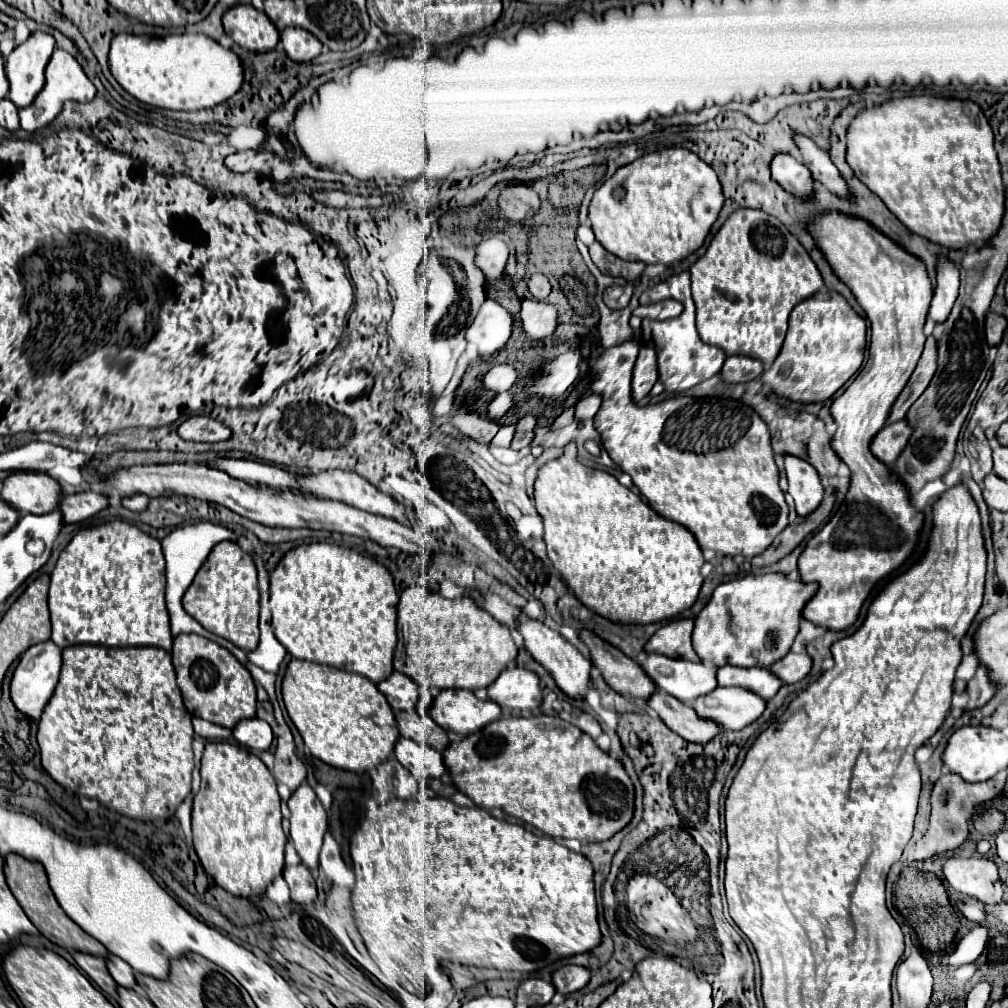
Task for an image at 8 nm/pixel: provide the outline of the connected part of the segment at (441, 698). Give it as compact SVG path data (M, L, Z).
M444 689L430 707L430 717L446 731L470 735L500 717L500 707L486 699L478 699L466 689Z

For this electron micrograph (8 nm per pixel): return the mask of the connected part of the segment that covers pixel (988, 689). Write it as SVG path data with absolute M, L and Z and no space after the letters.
M980 665L974 679L968 683L968 695L970 695L968 709L982 707L992 699L992 695L996 693L996 685L992 685L992 681L988 681L988 679L990 679L988 669L984 665Z

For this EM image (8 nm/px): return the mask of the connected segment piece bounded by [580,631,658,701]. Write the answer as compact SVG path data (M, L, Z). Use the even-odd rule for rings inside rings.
M582 631L580 639L590 649L590 661L602 671L602 677L616 693L648 701L648 697L658 691L656 683L644 673L644 669L620 649L612 647L590 631Z

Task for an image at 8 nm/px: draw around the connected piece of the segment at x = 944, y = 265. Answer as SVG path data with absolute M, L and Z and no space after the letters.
M940 259L938 285L934 289L934 299L928 313L934 319L934 323L946 321L956 297L958 297L958 269L948 259Z

